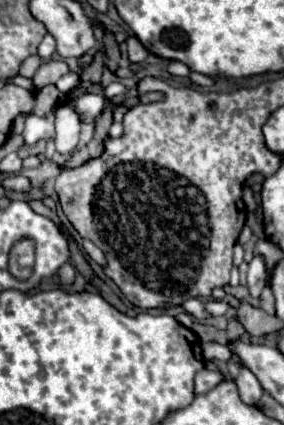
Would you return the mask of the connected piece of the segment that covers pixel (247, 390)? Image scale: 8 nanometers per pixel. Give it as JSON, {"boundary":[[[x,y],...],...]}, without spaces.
{"boundary":[[[240,364],[240,374],[244,374],[244,382],[238,382],[238,390],[240,390],[242,402],[256,406],[260,402],[264,390],[262,390],[258,378],[244,364]]]}

